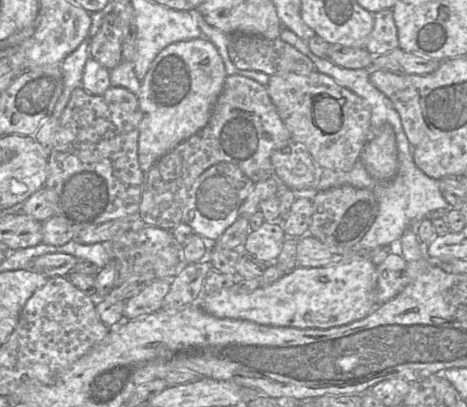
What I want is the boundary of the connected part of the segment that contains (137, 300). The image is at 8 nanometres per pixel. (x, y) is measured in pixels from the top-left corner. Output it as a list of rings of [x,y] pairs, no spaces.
[[[173,278],[155,280],[138,295],[125,302],[123,311],[125,320],[133,320],[153,313],[163,306],[164,297],[168,293]]]

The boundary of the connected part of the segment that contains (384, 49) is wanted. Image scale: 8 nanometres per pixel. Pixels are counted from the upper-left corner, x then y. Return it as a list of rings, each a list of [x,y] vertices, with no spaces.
[[[383,9],[374,14],[374,25],[365,49],[372,55],[381,55],[399,47],[397,28],[392,9]]]

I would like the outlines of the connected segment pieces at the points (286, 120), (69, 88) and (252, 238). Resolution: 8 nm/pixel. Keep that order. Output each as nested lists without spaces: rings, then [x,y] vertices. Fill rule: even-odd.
[[[317,70],[310,73],[276,73],[269,76],[266,87],[291,139],[304,145],[320,169],[349,171],[354,167],[371,136],[370,108],[365,100]],[[322,97],[336,99],[342,108],[342,125],[335,133],[325,133],[314,123],[313,105]]]
[[[85,40],[61,62],[60,67],[64,78],[64,88],[55,104],[52,116],[58,117],[64,111],[73,90],[82,85],[84,67],[89,58],[90,44],[89,40]]]
[[[281,221],[264,222],[257,230],[249,231],[244,245],[246,251],[266,264],[274,263],[279,256],[286,234]]]

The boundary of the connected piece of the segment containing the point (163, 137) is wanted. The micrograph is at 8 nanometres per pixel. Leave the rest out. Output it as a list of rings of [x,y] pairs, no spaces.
[[[204,36],[173,43],[157,55],[137,94],[141,111],[138,160],[144,173],[161,157],[206,126],[226,78],[222,57],[215,45]]]

